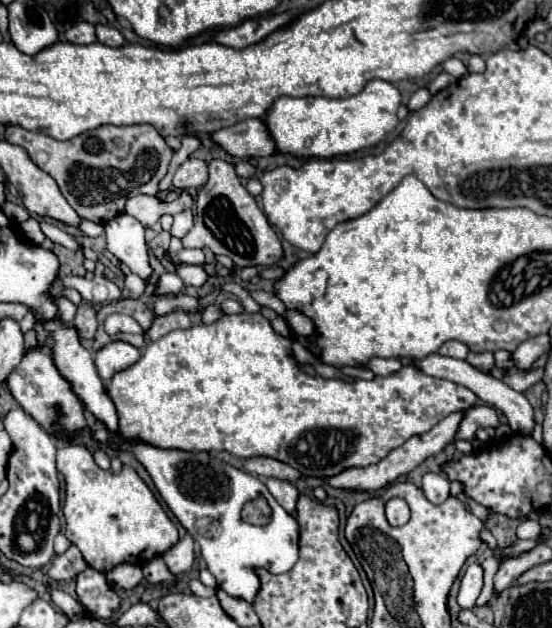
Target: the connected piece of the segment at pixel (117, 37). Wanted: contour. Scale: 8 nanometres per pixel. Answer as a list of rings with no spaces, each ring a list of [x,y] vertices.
[[[97,24],[95,30],[97,30],[97,40],[99,40],[101,44],[107,44],[107,46],[123,46],[123,44],[125,44],[125,38],[123,38],[121,32],[115,30],[115,28]]]

